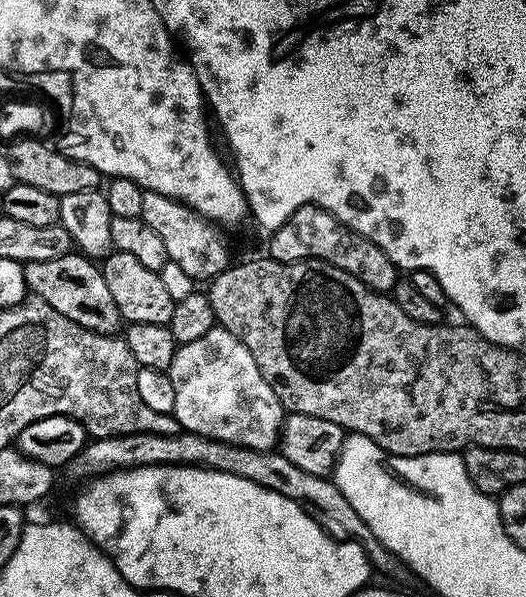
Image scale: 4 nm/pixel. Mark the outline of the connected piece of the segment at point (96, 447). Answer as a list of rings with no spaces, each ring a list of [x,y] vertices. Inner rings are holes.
[[[188,433],[179,435],[119,435],[114,439],[93,439],[92,441],[86,442],[85,448],[81,450],[81,454],[76,455],[67,465],[67,471],[70,471],[73,475],[96,477],[118,469],[150,467],[151,465],[159,465],[160,463],[188,465],[191,467],[209,467],[213,471],[231,473],[235,477],[247,477],[251,481],[255,481],[255,485],[263,485],[263,489],[271,489],[283,497],[293,499],[298,505],[310,503],[315,510],[322,511],[331,522],[337,523],[339,530],[346,531],[346,533],[349,534],[346,536],[348,536],[350,540],[360,543],[361,546],[365,548],[365,552],[369,554],[369,562],[376,570],[378,567],[381,571],[393,571],[396,567],[399,567],[397,556],[390,553],[390,551],[373,536],[371,529],[363,521],[363,517],[359,517],[359,513],[355,513],[355,509],[351,509],[351,501],[347,501],[347,497],[343,497],[343,493],[337,488],[332,478],[316,475],[315,473],[307,473],[307,469],[299,469],[299,465],[291,465],[291,461],[287,461],[287,457],[283,457],[276,450],[256,451],[250,447],[231,445],[223,441],[208,439],[202,435],[190,435]]]

